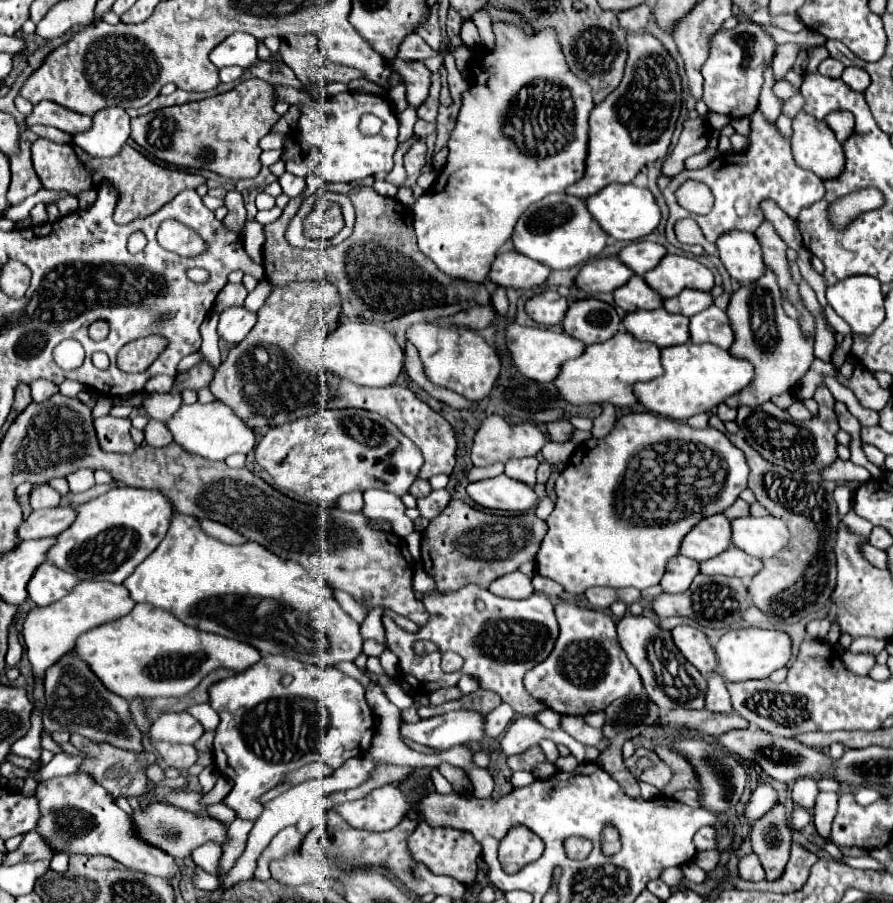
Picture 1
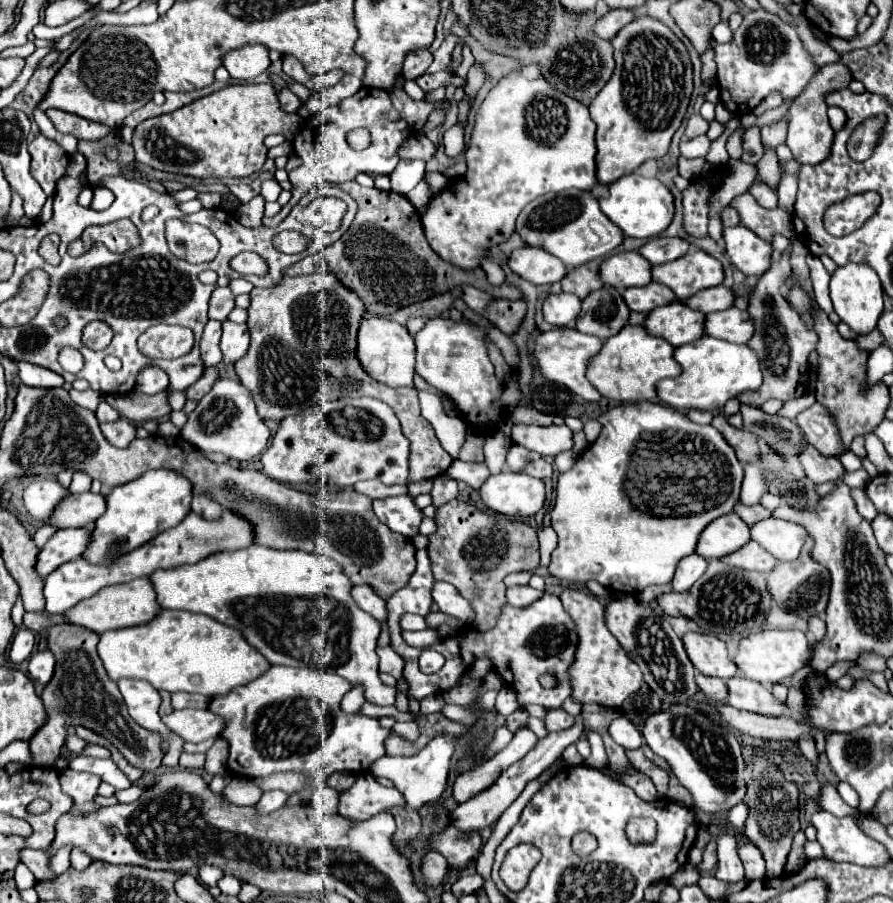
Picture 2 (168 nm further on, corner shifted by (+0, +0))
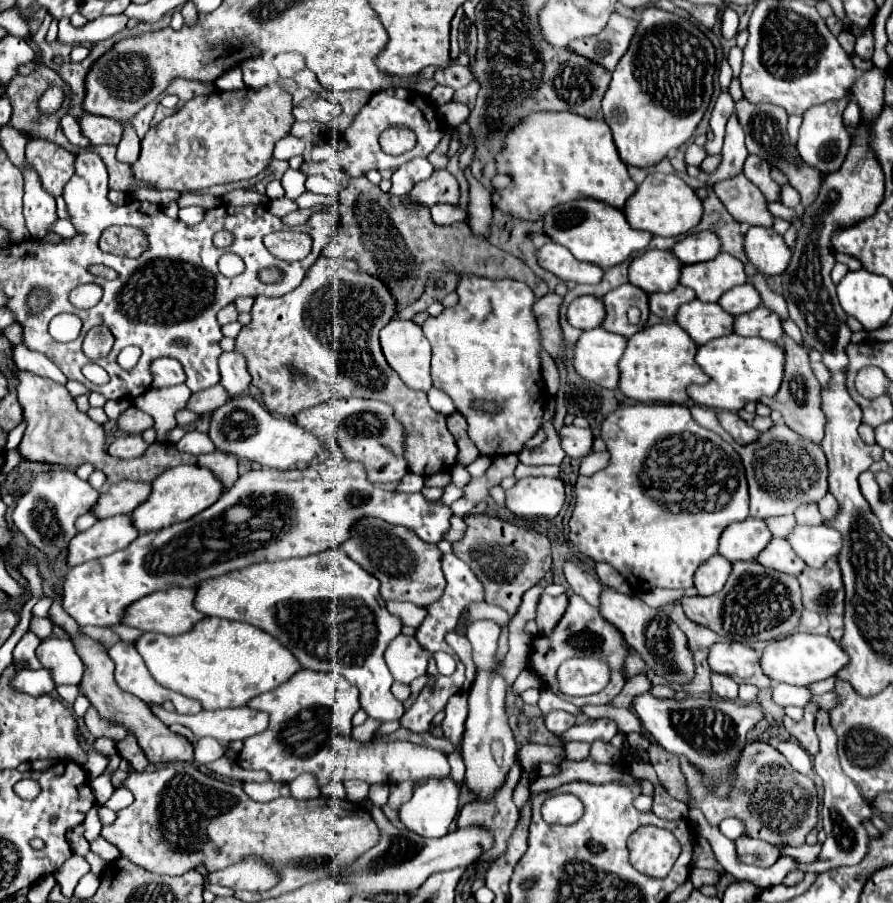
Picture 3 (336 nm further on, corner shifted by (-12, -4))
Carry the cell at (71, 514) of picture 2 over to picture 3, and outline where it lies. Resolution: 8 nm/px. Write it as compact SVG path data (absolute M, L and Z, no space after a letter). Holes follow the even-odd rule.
M119 481L109 487L107 493L101 493L97 503L91 507L97 511L99 519L113 517L113 515L129 515L145 497L151 495L151 483L137 483L137 481Z

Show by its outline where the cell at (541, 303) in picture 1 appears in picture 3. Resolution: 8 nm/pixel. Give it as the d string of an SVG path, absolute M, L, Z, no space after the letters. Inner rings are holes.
M585 295L585 297L577 297L569 309L567 309L567 319L573 327L577 329L595 329L601 327L603 319L605 319L605 305L603 299L593 297L593 295Z

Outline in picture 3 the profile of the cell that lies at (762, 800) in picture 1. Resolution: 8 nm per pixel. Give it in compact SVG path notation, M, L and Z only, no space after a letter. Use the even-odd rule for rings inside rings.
M725 819L725 821L719 823L719 829L729 839L737 839L737 837L741 837L745 833L745 825L739 819Z

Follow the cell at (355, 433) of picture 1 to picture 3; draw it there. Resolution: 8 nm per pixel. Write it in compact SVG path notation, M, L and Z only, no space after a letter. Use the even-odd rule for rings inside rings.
M333 399L299 411L295 415L295 423L299 427L305 427L307 431L313 431L313 435L321 435L321 439L325 441L327 437L331 437L331 433L335 433L339 449L333 455L365 463L371 483L395 483L401 481L403 475L409 471L403 457L405 433L401 431L401 423L393 419L393 409L381 401Z

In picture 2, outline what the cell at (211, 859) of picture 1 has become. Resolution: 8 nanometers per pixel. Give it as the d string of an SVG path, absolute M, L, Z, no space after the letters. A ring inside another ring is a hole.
M203 865L203 867L199 867L199 879L201 879L203 885L207 885L207 887L217 885L217 881L219 881L223 875L225 875L225 873L223 873L219 867L215 867L215 865Z

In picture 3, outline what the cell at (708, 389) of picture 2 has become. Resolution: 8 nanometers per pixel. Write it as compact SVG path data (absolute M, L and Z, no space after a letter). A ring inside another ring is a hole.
M725 335L709 341L697 349L699 367L711 377L707 385L689 387L689 395L695 403L719 409L719 411L739 411L749 401L759 401L761 397L773 397L783 381L785 367L785 351L779 343L765 341L761 337L741 337L741 335Z

